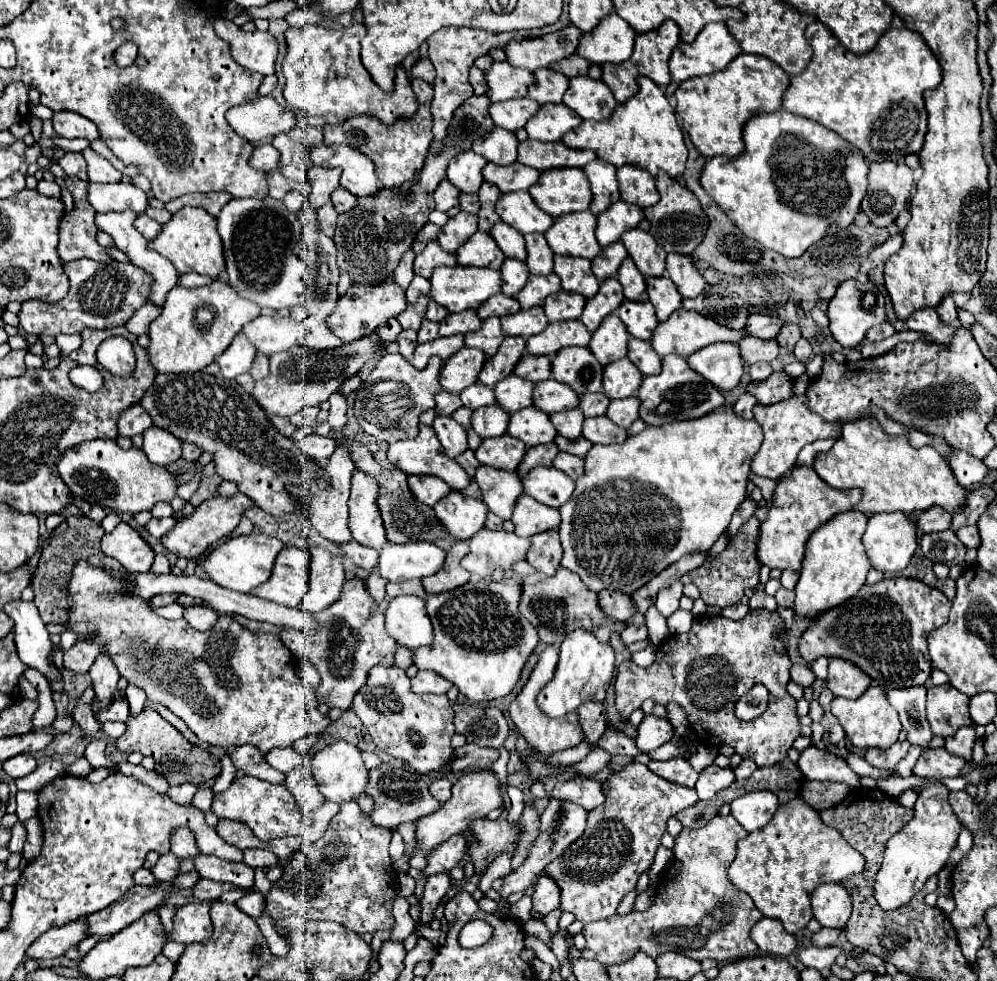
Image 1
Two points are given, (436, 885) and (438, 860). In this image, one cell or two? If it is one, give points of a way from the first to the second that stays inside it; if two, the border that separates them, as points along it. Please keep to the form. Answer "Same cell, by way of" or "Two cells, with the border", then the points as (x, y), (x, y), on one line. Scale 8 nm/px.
Two cells, with the border (417, 920), (421, 916), (419, 900), (423, 898), (422, 894), (425, 892), (427, 880), (431, 876), (435, 876), (435, 874), (449, 873)

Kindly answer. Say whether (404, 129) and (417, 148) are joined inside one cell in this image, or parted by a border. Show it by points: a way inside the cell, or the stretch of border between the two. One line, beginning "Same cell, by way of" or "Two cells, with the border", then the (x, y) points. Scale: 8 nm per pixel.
Same cell, by way of (409, 138)

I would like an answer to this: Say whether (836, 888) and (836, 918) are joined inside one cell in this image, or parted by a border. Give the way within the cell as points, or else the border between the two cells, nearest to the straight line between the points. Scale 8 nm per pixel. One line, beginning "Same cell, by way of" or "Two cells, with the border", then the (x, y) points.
Same cell, by way of (836, 903)

